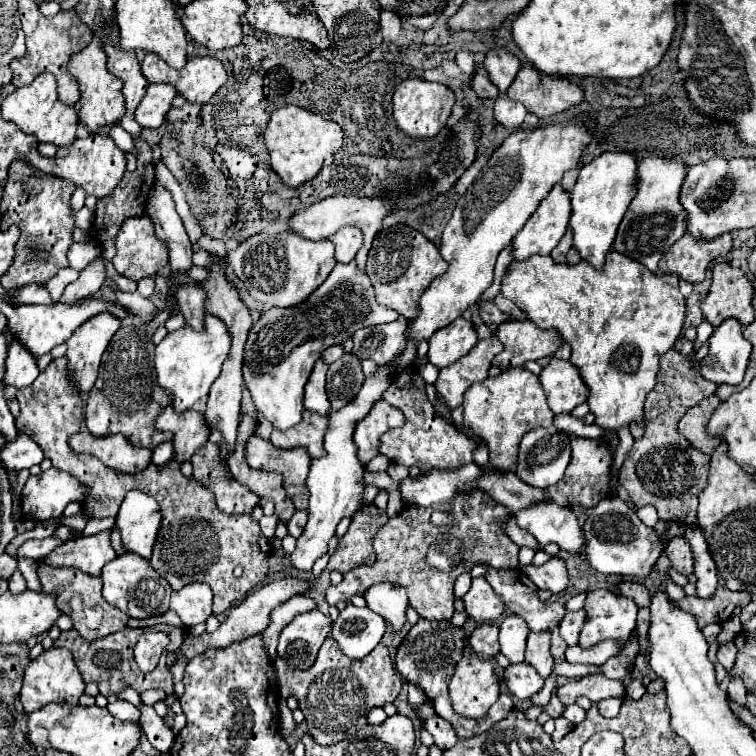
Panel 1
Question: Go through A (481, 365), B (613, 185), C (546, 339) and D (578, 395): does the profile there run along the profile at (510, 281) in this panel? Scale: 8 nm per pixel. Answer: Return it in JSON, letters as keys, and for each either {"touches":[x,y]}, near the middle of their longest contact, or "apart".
{"A":"apart","B":{"touches":[595,267]},"C":{"touches":[546,329]},"D":{"touches":[582,379]}}

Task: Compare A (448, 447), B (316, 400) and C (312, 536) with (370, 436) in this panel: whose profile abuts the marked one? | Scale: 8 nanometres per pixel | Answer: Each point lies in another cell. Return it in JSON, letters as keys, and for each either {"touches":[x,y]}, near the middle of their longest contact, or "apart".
{"A":{"touches":[392,428]},"B":"apart","C":{"touches":[354,430]}}

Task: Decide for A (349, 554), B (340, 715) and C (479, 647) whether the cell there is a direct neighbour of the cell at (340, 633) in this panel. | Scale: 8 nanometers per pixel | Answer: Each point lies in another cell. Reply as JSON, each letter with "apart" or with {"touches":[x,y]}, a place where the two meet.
{"A":"apart","B":{"touches":[347,655]},"C":"apart"}

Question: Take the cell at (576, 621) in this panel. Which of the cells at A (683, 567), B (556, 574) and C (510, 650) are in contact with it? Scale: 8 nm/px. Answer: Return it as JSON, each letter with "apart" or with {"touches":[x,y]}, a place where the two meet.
{"A":"apart","B":"apart","C":"apart"}

